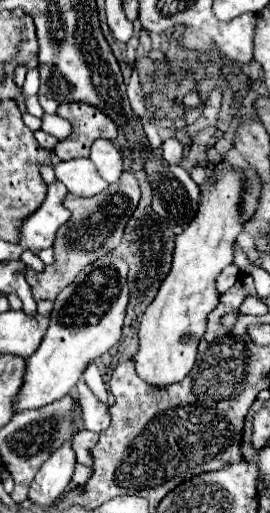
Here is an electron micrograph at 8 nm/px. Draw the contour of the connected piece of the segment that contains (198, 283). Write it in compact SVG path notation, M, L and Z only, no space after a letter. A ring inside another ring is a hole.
M220 158L212 168L208 180L200 186L198 212L188 228L180 236L176 236L172 270L160 286L152 304L146 308L140 322L140 346L134 360L138 376L146 382L168 386L180 382L192 370L198 338L206 330L206 316L218 304L216 278L228 264L232 264L236 236L246 226L242 204L250 184L252 178L242 166L222 166ZM184 334L190 334L190 342L182 342Z

